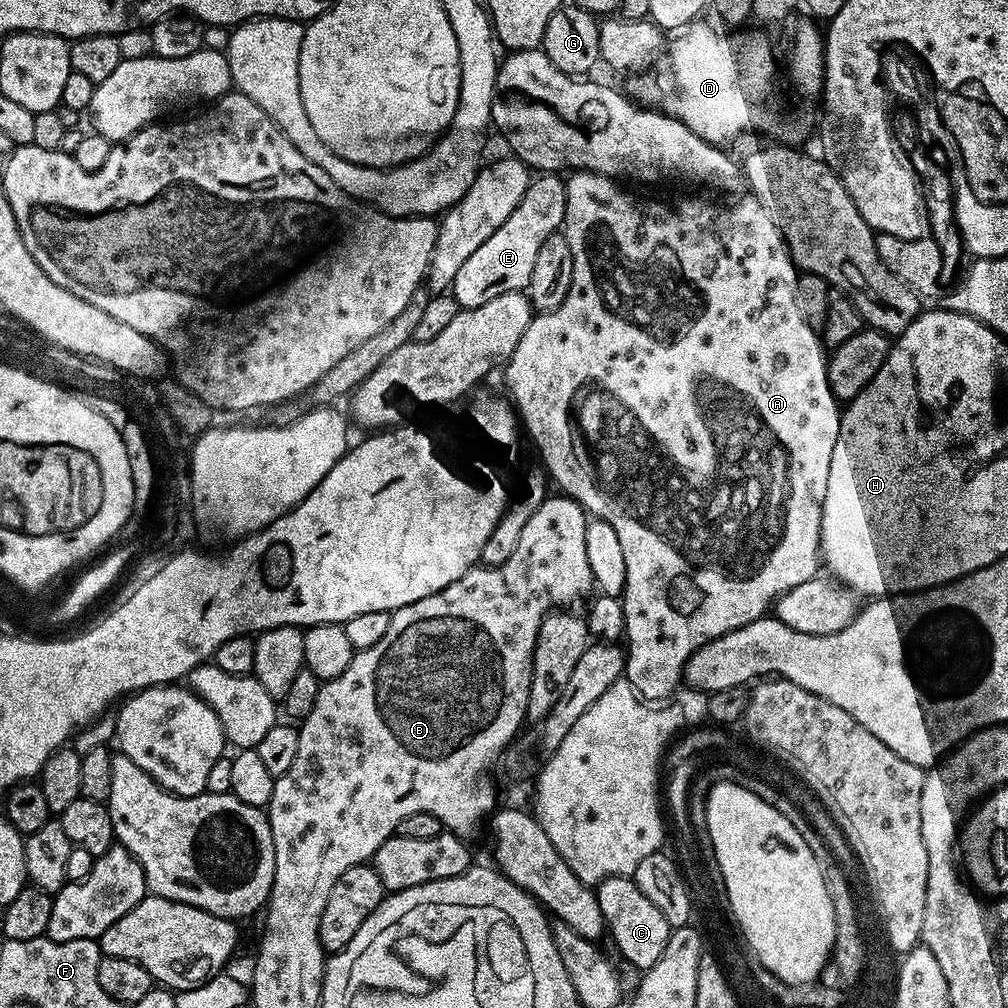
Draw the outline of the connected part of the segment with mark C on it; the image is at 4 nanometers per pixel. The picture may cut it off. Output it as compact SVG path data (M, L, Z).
M605 875L600 885L595 885L594 891L598 898L598 906L602 910L602 918L607 935L612 935L616 948L639 970L646 970L662 958L662 950L666 950L669 927L666 918L662 918L662 910L638 890L632 876Z

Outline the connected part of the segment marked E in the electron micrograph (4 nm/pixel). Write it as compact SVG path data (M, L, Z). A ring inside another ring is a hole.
M556 174L537 177L529 183L514 214L510 214L510 218L506 218L506 222L502 222L502 226L498 226L498 230L494 230L494 234L490 234L490 238L486 238L466 262L462 262L458 274L454 274L450 295L461 308L477 308L490 302L490 298L498 298L498 294L524 292L530 274L534 274L534 261L538 258L538 250L542 250L542 242L561 231L566 214L565 181Z

